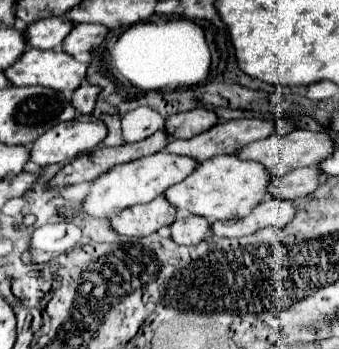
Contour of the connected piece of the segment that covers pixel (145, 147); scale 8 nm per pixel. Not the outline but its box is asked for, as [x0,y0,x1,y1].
[51,131,169,187]

